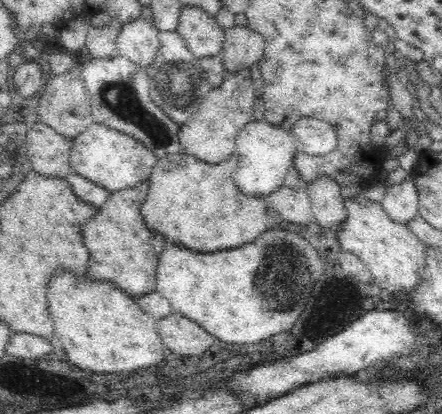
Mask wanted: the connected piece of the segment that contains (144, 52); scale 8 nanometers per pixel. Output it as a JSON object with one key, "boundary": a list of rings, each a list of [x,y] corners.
{"boundary":[[[135,18],[118,29],[116,45],[121,55],[143,68],[149,66],[160,47],[160,31],[145,18]]]}

